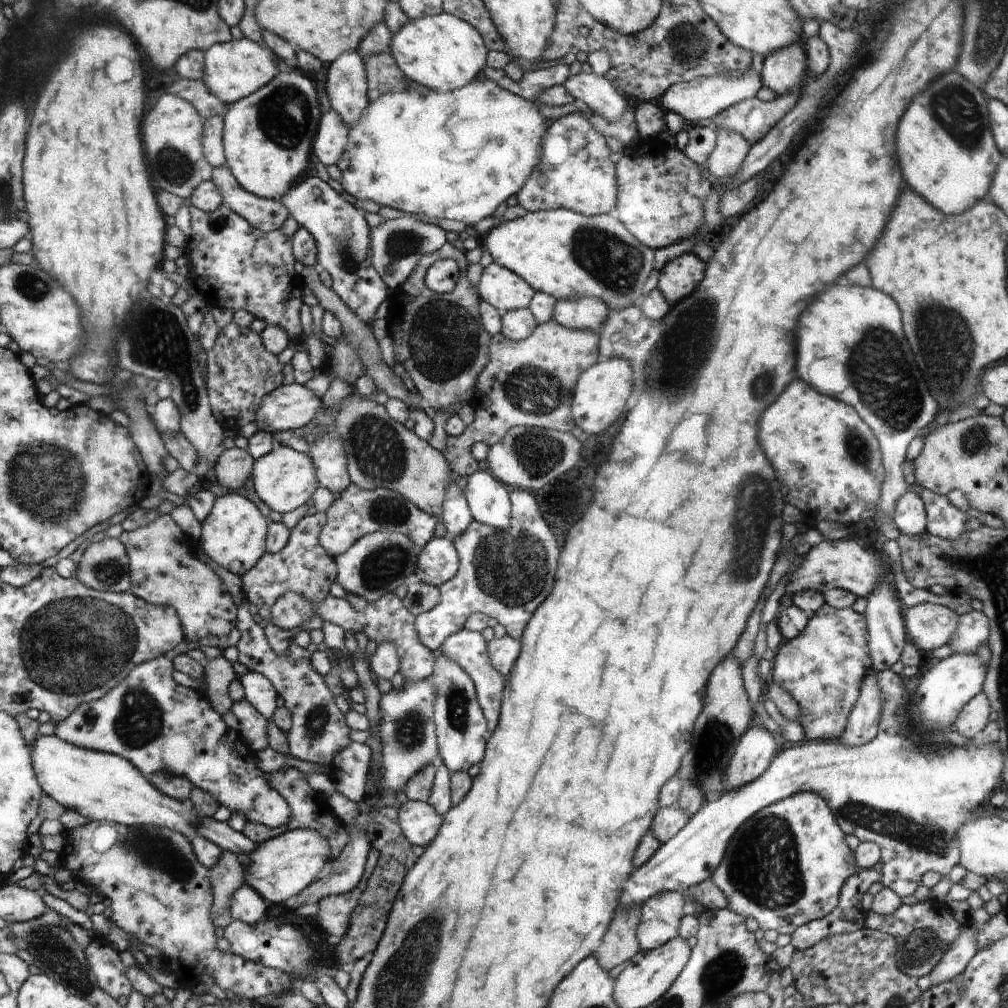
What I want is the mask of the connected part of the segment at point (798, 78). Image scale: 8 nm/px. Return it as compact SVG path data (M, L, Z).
M798 42L777 50L764 59L761 79L774 92L776 98L784 96L804 84L806 56Z

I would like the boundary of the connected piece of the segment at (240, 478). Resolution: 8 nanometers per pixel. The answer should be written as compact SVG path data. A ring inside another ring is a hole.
M233 447L217 460L215 473L220 485L236 490L244 487L246 481L252 477L255 460L247 450Z

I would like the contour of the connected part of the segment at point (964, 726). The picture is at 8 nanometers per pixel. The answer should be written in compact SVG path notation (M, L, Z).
M978 693L972 700L965 704L959 713L953 728L966 738L973 738L988 724L988 716L992 712L986 693Z

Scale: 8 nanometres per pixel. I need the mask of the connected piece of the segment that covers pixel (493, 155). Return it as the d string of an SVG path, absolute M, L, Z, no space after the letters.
M488 76L482 80L474 80L473 83L456 91L431 91L429 94L421 95L418 91L408 89L399 93L386 93L369 104L365 115L358 124L348 126L347 145L345 153L340 157L337 166L342 172L340 184L342 188L354 198L368 199L380 206L392 206L408 214L416 216L428 216L428 218L449 218L465 222L469 229L484 218L492 217L492 212L506 202L510 196L518 194L524 186L526 179L536 170L541 158L541 144L544 142L545 132L548 130L548 119L542 117L539 106L526 99L503 89L496 82L491 81Z

